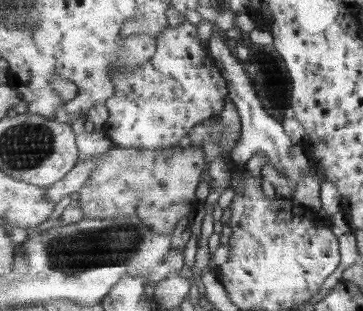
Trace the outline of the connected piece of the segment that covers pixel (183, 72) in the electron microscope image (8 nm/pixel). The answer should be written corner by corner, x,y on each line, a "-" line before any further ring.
191,21
169,27
159,34
157,52
151,61
127,70
127,73
119,73
117,67
113,68
117,91
105,102
111,111
106,133
117,147
173,148
195,126
219,117
230,100
227,79

